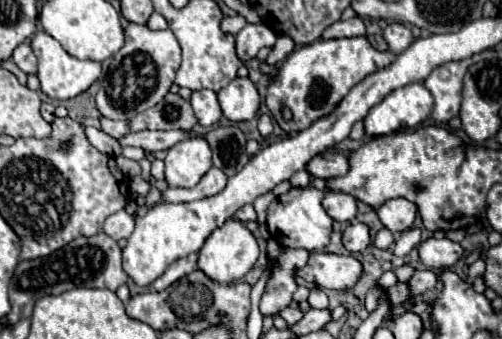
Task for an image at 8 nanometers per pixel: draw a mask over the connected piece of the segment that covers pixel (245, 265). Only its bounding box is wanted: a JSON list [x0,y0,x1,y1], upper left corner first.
[198,219,260,283]

